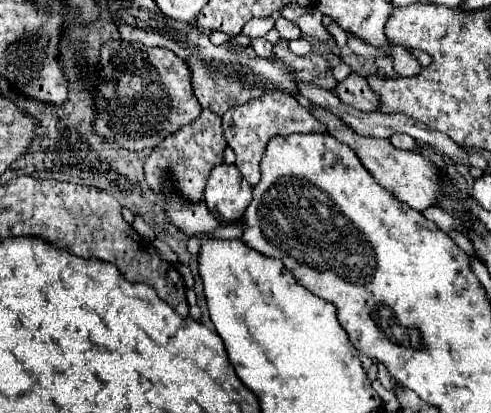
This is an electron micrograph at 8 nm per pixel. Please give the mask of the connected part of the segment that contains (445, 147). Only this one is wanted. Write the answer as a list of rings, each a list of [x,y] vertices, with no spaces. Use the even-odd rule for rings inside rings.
[[[304,83],[304,85],[298,85],[298,87],[300,87],[300,93],[302,93],[304,97],[308,97],[308,99],[312,99],[316,105],[328,109],[332,115],[336,115],[336,117],[338,117],[340,121],[344,121],[354,133],[358,133],[358,135],[362,135],[362,137],[390,139],[394,133],[406,133],[406,135],[414,137],[416,141],[422,141],[422,143],[428,143],[428,145],[436,147],[440,153],[444,153],[444,155],[448,155],[448,157],[458,157],[458,155],[462,155],[462,149],[460,149],[448,135],[438,133],[438,131],[434,131],[434,129],[430,129],[430,127],[424,127],[422,123],[416,123],[414,119],[406,117],[404,113],[394,113],[394,115],[388,115],[388,113],[362,113],[362,111],[356,111],[354,107],[342,103],[342,101],[340,101],[336,95],[332,95],[330,91],[318,89],[316,85],[312,87],[312,83]]]

